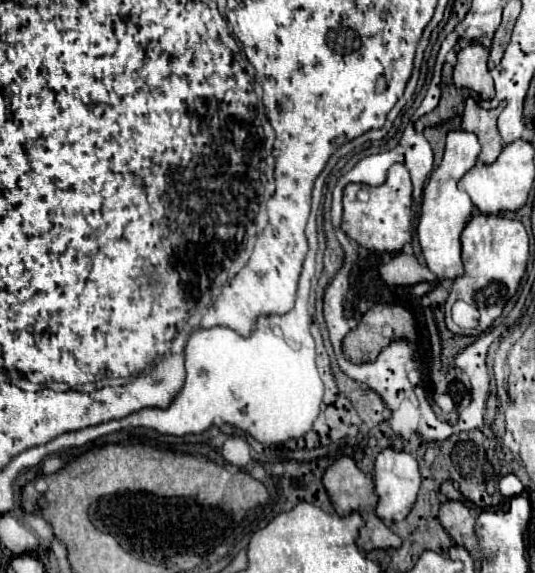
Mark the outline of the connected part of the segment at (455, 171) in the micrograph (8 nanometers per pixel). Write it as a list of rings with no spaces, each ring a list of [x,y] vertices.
[[[449,131],[443,161],[431,173],[431,177],[427,181],[427,187],[423,191],[423,207],[421,207],[419,227],[417,227],[417,239],[421,243],[421,251],[423,251],[427,267],[439,279],[455,279],[455,277],[463,275],[459,235],[461,235],[463,227],[467,225],[467,221],[473,213],[473,203],[471,203],[467,193],[457,189],[457,183],[469,169],[475,167],[479,151],[481,151],[481,145],[475,137],[475,133]]]

